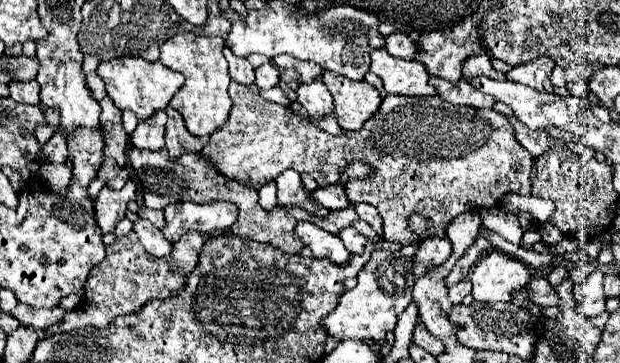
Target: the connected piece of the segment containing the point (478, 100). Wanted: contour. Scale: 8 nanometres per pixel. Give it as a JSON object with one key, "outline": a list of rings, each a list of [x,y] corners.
{"outline":[[[432,75],[430,85],[436,87],[438,97],[442,97],[444,101],[448,101],[452,105],[466,105],[466,107],[476,107],[476,109],[494,105],[494,99],[490,95],[484,95],[482,91],[474,89],[464,79],[460,79],[458,83],[450,83],[450,81],[444,81],[444,79]]]}

